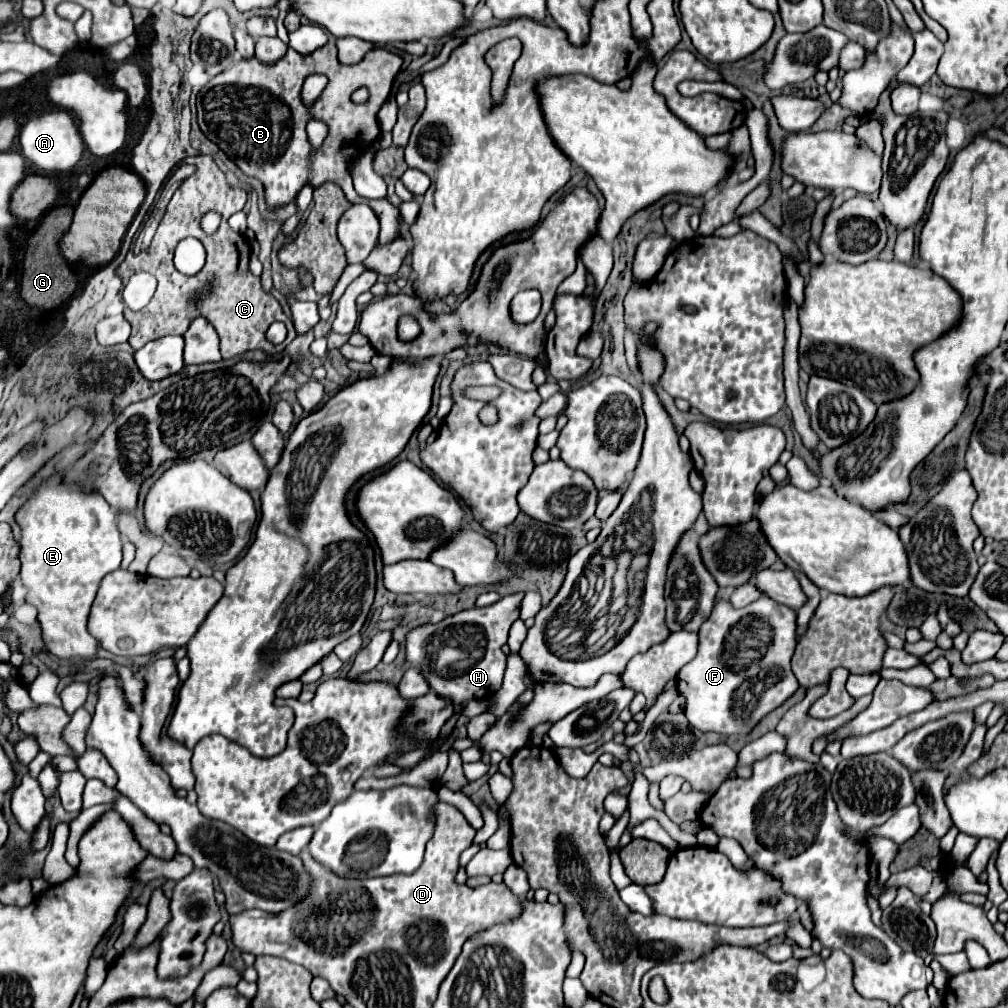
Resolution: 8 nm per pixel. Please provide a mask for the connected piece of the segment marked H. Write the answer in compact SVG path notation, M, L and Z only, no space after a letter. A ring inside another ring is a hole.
M512 593L512 595L502 597L498 603L490 605L490 607L482 607L482 609L474 607L474 609L462 611L458 615L446 617L444 621L440 621L436 625L422 625L422 627L412 629L408 633L408 639L406 639L406 659L412 665L422 669L422 673L428 679L430 689L434 693L440 693L442 697L452 697L454 705L460 705L460 703L470 701L470 699L494 697L496 691L502 687L502 679L504 679L504 671L506 671L506 655L502 653L502 645L508 639L510 625L520 617L522 597L524 597L524 593ZM458 625L460 627L466 625L466 635L470 639L470 643L466 643L468 645L468 657L452 661L444 669L438 669L436 665L432 665L432 659L428 659L426 647L428 647L432 635L436 635L442 629L458 627Z

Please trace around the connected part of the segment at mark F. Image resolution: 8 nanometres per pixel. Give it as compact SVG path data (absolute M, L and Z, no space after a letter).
M762 595L744 609L732 609L724 599L714 605L698 633L698 655L678 673L678 691L686 697L690 727L724 735L750 733L764 715L798 689L790 669L796 647L796 613L790 607Z

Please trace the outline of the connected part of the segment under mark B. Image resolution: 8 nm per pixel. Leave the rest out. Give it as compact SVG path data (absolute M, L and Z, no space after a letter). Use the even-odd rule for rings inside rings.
M326 45L324 49L312 53L312 57L300 57L294 49L288 49L276 65L260 67L256 57L252 61L236 61L232 69L214 77L198 93L198 125L202 133L214 141L244 175L262 181L268 209L288 205L296 199L304 185L318 187L324 181L334 181L344 189L344 195L353 204L367 203L376 211L376 217L382 223L380 243L388 243L400 229L398 207L390 205L386 197L375 201L362 199L352 187L350 163L380 137L376 115L390 95L394 77L400 73L402 59L400 55L364 57L360 63L346 67L336 55L336 47ZM314 73L326 75L328 84L320 97L308 107L304 105L300 91L304 79ZM360 87L366 87L370 97L364 103L354 103L352 93ZM312 117L328 125L326 141L316 151L306 135L306 125ZM348 147L354 149L354 153L342 153Z

